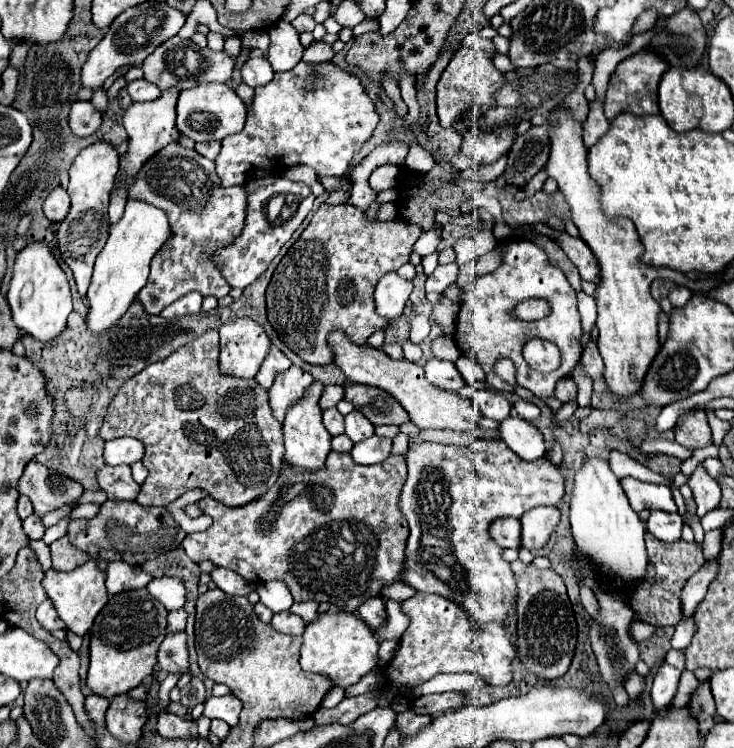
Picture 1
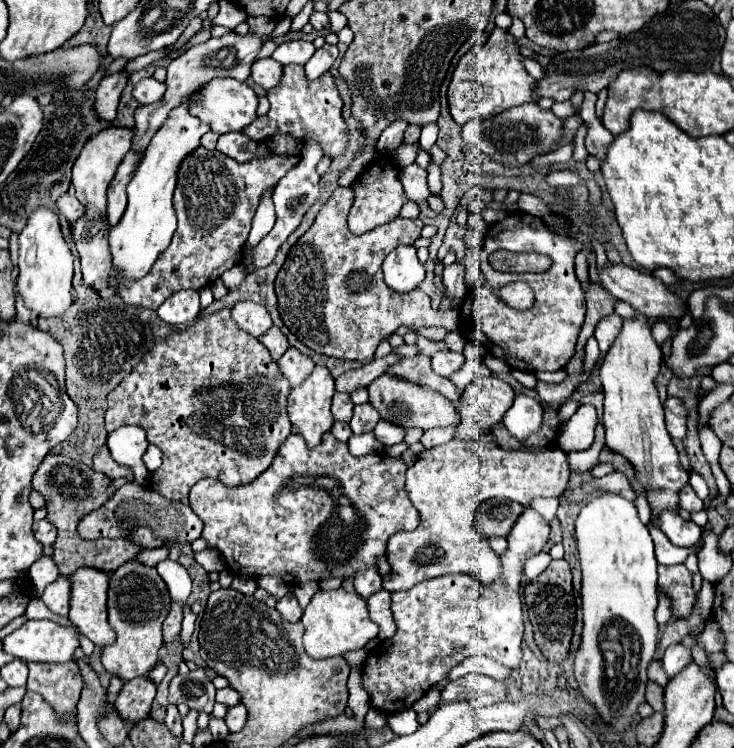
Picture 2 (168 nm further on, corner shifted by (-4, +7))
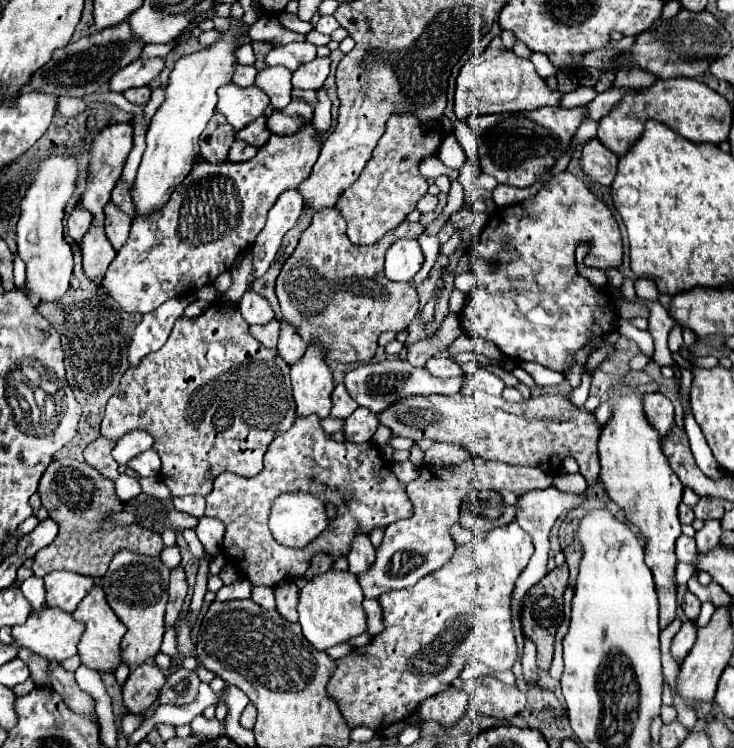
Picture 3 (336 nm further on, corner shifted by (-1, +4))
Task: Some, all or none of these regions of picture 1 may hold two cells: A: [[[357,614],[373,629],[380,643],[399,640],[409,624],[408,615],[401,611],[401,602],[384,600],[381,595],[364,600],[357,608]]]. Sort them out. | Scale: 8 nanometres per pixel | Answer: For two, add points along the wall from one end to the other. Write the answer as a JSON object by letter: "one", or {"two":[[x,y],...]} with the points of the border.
{"A":{"two":[[385,600],[384,622],[373,630]]}}

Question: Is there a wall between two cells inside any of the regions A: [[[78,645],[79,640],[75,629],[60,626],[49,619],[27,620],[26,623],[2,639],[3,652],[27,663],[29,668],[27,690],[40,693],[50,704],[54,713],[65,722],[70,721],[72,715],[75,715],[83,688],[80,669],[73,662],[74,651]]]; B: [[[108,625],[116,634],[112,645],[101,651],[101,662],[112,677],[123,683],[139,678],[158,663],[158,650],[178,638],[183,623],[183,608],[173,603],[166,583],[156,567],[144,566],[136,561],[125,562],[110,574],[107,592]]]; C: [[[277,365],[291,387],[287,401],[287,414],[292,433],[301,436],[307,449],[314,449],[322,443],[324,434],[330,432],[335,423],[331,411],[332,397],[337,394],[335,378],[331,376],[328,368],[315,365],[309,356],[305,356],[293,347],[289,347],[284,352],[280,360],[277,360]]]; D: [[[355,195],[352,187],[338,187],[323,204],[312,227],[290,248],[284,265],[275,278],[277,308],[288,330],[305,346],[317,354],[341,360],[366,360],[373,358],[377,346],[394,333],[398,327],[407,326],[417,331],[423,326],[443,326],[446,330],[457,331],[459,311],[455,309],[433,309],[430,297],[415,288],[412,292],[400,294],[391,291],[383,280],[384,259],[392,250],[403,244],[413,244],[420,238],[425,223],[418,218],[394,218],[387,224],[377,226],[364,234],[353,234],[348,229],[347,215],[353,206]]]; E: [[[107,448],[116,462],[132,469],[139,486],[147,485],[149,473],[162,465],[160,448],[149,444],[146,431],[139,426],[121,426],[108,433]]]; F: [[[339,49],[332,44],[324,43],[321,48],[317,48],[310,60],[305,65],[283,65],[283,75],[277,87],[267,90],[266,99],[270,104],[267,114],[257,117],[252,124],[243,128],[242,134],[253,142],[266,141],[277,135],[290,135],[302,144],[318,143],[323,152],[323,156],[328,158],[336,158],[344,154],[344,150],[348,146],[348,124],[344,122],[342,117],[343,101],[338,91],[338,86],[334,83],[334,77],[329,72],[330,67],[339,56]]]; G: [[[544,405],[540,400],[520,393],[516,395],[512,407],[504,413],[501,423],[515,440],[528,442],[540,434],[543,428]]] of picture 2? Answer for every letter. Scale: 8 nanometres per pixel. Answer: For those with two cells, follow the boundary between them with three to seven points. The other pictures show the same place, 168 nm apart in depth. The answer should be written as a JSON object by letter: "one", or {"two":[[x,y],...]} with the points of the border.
{"A":{"two":[[72,661],[64,661],[62,663],[29,661],[27,663]]},"B":{"two":[[172,602],[162,623],[163,643]]},"C":{"two":[[315,365],[301,382],[291,388]]},"D":"one","E":{"two":[[149,444],[141,456],[143,465],[149,472]]},"F":{"two":[[303,65],[304,74],[309,79],[314,79],[328,71]]},"G":"one"}

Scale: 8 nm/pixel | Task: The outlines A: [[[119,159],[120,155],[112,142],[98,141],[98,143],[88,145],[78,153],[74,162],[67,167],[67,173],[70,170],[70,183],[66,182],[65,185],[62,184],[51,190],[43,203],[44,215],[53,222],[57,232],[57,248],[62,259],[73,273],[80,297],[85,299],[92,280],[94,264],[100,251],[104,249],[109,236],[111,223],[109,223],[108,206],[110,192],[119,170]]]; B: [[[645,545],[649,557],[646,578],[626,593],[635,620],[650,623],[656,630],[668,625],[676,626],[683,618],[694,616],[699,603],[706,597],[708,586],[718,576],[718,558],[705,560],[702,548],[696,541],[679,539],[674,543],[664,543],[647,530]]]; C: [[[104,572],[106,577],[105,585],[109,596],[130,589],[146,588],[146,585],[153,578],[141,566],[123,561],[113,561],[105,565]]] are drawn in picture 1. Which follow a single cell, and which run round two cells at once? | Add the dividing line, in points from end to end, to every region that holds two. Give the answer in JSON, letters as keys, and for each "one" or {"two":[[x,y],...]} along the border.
{"A":{"two":[[65,184],[66,192],[70,199],[69,210],[67,215],[54,225]]},"B":{"two":[[705,560],[684,583],[680,591],[680,606],[683,617]]},"C":"one"}

